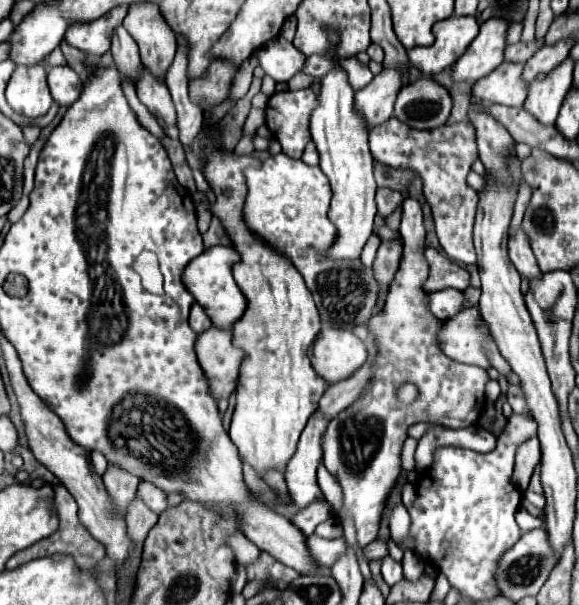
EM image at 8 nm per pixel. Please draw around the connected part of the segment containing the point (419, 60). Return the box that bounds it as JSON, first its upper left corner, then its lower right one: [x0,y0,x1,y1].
[409,16,479,74]

